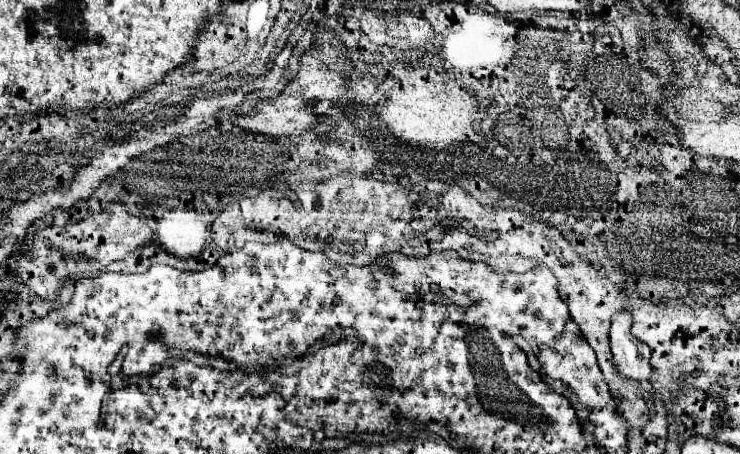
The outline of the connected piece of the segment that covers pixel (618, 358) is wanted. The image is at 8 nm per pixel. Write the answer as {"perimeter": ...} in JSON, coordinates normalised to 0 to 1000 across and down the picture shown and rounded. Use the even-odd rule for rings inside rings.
{"perimeter":[[[835,683],[827,696],[824,718],[824,762],[830,780],[830,797],[835,806],[835,819],[857,833],[870,837],[878,833],[878,767],[854,740],[854,687],[851,683]]]}

